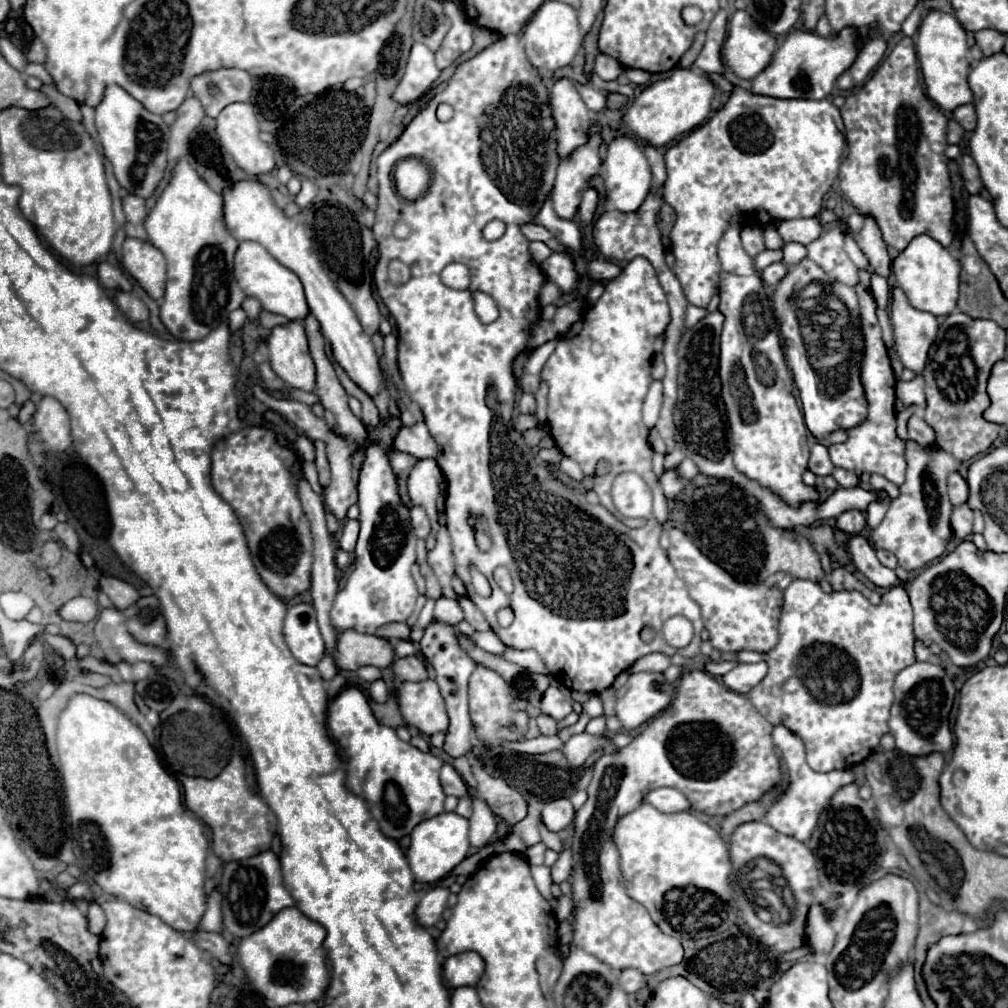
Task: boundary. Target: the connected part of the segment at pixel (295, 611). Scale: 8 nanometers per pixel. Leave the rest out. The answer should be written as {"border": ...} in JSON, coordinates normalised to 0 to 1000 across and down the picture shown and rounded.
{"border":[[[297,598],[287,602],[281,628],[287,640],[287,646],[297,658],[313,662],[318,656],[322,648],[322,640],[314,622],[313,604],[309,600]]]}

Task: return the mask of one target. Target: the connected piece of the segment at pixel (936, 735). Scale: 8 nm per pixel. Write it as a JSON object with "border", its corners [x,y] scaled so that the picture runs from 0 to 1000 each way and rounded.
{"border":[[[908,656],[888,672],[888,695],[884,699],[882,723],[890,743],[902,749],[922,749],[926,745],[939,747],[945,743],[945,727],[941,723],[941,705],[947,693],[947,680],[936,662]]]}

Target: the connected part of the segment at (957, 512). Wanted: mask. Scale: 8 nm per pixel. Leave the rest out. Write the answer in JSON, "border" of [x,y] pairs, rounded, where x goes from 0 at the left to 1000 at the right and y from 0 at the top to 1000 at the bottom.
{"border":[[[959,501],[945,503],[945,513],[943,513],[943,523],[947,533],[957,535],[965,527],[965,507]]]}

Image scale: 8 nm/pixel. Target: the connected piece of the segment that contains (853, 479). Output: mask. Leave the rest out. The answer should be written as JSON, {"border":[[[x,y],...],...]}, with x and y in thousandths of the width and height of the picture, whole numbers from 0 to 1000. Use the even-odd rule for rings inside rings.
{"border":[[[828,465],[826,475],[832,479],[832,483],[850,483],[852,481],[852,473],[840,465]]]}

